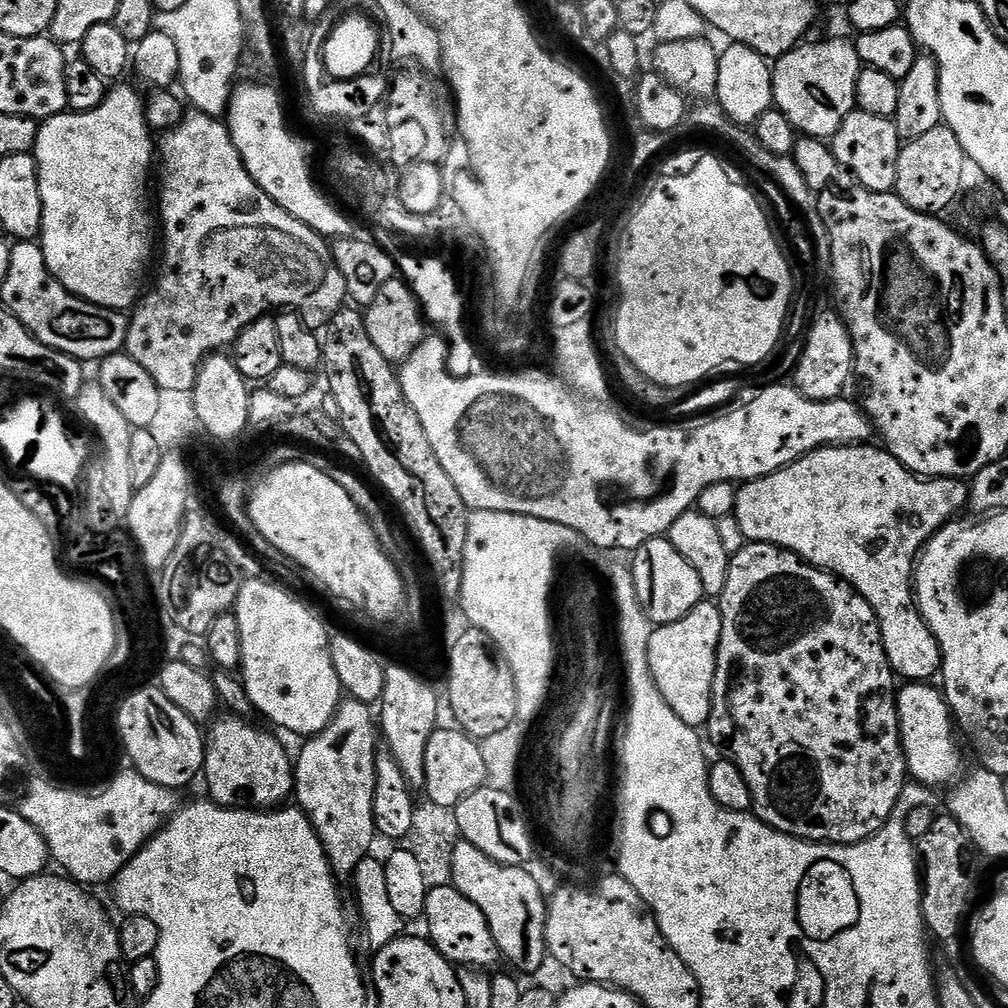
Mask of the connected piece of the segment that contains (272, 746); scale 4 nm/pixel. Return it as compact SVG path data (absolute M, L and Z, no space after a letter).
M231 714L222 716L207 729L204 746L202 780L208 783L207 795L212 803L249 810L272 810L283 805L296 786L294 760L291 755L288 757L283 742L248 724L252 722L247 719Z

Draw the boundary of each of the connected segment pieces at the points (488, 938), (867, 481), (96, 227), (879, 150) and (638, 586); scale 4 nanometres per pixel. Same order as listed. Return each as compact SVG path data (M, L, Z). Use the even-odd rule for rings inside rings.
M451 884L429 888L423 919L428 920L427 939L432 941L435 948L440 949L440 953L453 966L492 970L496 963L501 963L502 957L494 942L494 934L490 934L490 926L482 910Z
M841 444L831 448L819 448L810 454L806 454L801 460L796 460L790 466L778 470L769 476L763 476L757 480L749 480L739 485L736 493L736 511L734 513L738 526L742 526L742 534L745 541L757 544L772 544L775 548L785 548L788 552L793 552L799 556L806 564L813 564L815 568L822 568L825 572L832 573L833 576L848 584L874 610L874 614L880 623L880 633L882 642L886 650L886 658L890 662L893 672L904 682L928 682L932 675L941 671L940 647L926 622L920 613L920 607L916 605L916 594L914 591L914 573L916 571L916 561L924 550L928 539L936 533L939 528L953 519L952 516L960 507L968 504L969 485L960 478L921 478L912 472L898 458L894 458L883 447L872 448L868 444Z
M69 110L40 124L34 149L44 215L38 243L50 274L54 274L66 290L99 308L124 312L135 308L141 299L140 283L152 260L152 243L158 240L153 213L152 216L148 213L147 180L154 172L154 136L144 126L96 128L96 118Z
M853 110L831 136L830 147L840 165L858 178L862 186L872 192L891 192L895 189L902 141L895 123L889 117Z
M668 539L646 542L636 549L631 560L630 571L634 578L636 597L653 626L678 622L705 599L702 581L697 572L687 564L686 558L682 558L682 554L678 554L678 550L674 550Z

